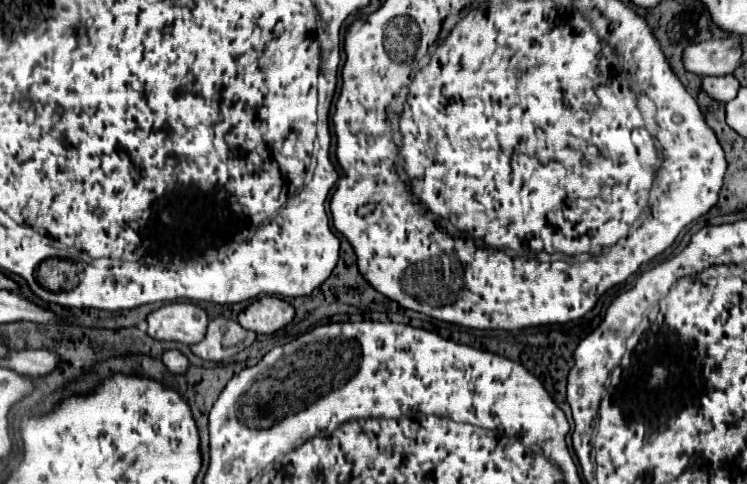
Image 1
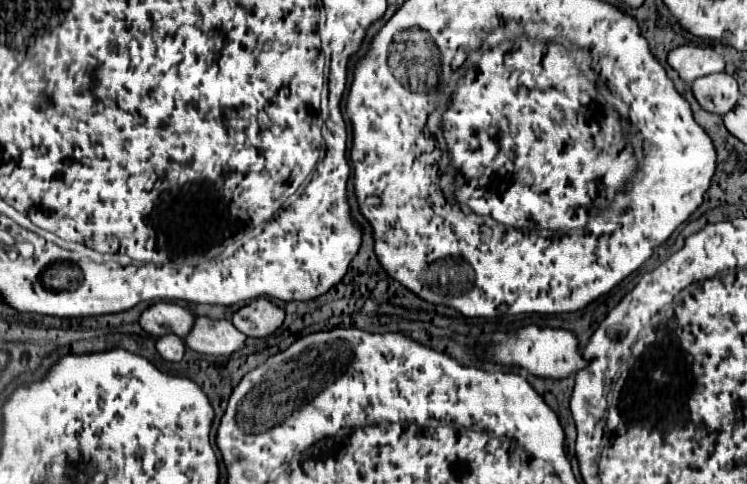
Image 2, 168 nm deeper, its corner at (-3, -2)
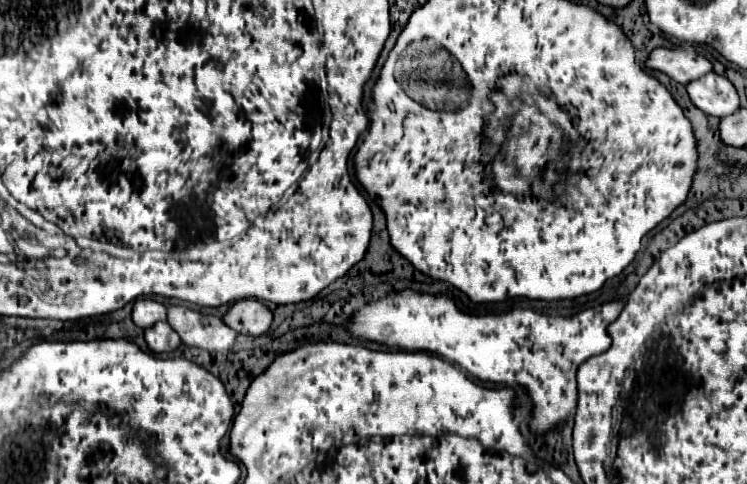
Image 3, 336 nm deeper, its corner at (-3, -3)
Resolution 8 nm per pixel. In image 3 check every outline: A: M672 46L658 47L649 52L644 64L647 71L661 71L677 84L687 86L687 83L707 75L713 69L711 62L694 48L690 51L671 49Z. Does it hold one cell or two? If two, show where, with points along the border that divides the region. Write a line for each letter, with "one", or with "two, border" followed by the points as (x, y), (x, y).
A: one

